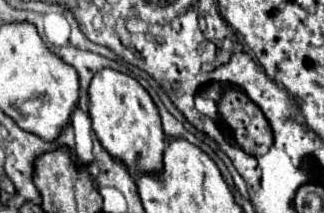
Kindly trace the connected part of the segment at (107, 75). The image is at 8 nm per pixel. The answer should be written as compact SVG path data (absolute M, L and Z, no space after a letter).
M115 69L97 71L89 85L89 117L101 145L113 157L121 159L131 175L139 171L159 171L167 135L163 133L157 105L137 79Z

